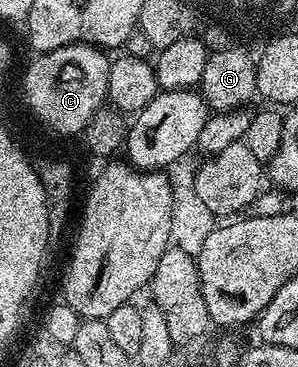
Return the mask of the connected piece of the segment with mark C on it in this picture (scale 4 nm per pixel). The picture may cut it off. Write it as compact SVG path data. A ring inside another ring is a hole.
M75 42L33 57L24 74L24 98L38 121L53 129L56 135L79 135L104 105L108 96L110 58L99 46Z

